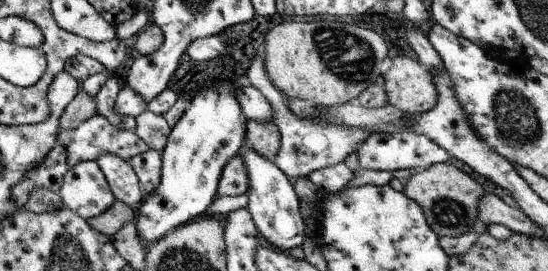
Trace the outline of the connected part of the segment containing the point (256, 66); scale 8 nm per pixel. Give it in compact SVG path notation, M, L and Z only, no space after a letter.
M252 56L251 60L252 65L247 70L247 82L260 90L270 102L273 111L273 123L281 134L280 149L274 158L273 164L278 166L290 180L294 181L298 177L308 178L316 170L343 163L347 156L358 150L358 147L366 138L379 132L378 130L352 128L345 125L322 126L312 121L297 118L287 106L287 101L291 98L275 88L270 78L266 78L265 71L267 69L262 58Z

